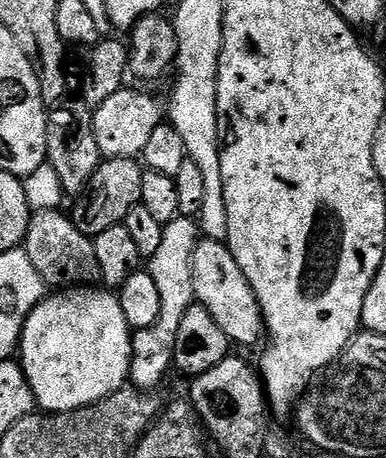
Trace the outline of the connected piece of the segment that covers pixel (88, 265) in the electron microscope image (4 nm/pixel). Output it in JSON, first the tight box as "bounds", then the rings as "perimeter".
{"bounds":[22,209,100,291],"perimeter":[[[60,209],[33,212],[28,224],[28,234],[24,237],[22,248],[29,253],[30,262],[38,269],[39,275],[48,287],[64,291],[69,287],[92,287],[100,281],[98,255],[94,255],[94,240],[84,234],[71,219],[67,212]]]}

